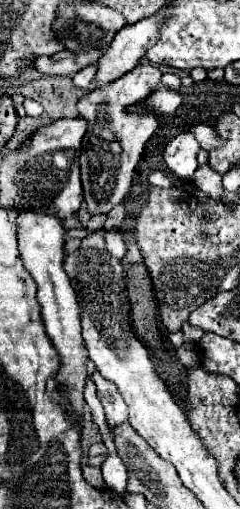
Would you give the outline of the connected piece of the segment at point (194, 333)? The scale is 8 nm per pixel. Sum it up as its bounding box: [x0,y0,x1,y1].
[182,323,204,343]

